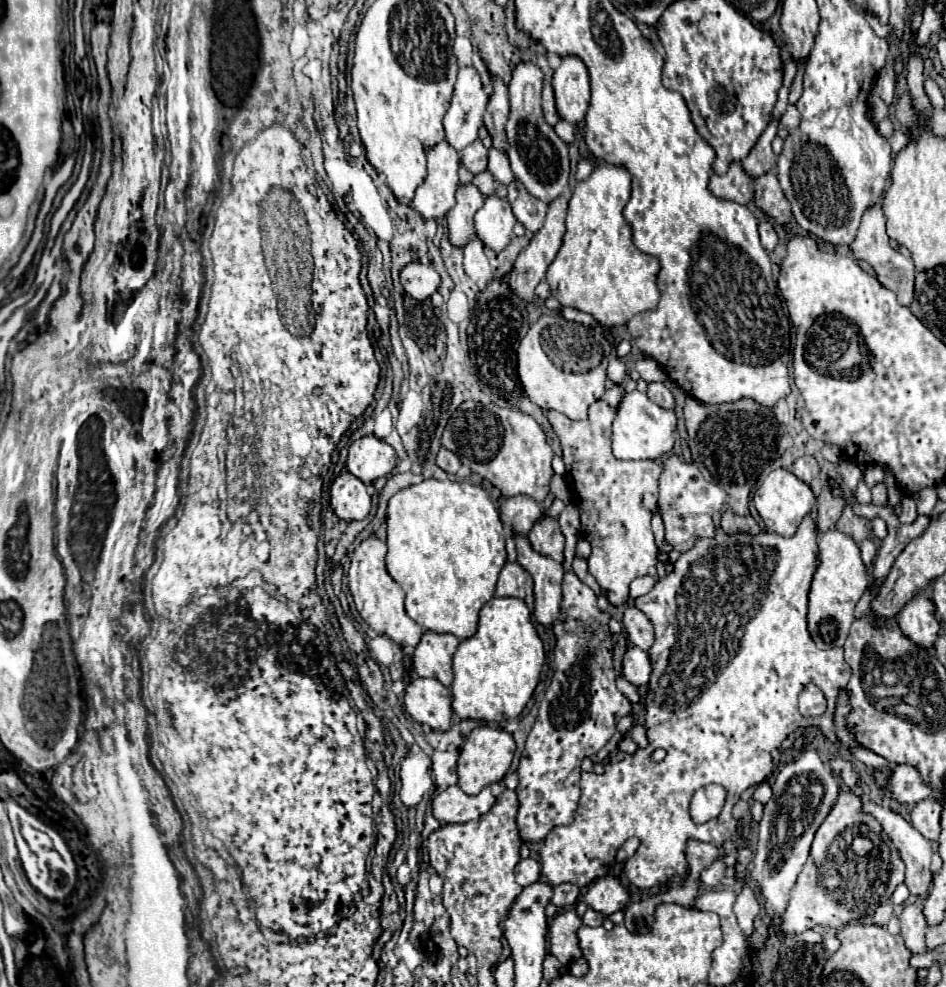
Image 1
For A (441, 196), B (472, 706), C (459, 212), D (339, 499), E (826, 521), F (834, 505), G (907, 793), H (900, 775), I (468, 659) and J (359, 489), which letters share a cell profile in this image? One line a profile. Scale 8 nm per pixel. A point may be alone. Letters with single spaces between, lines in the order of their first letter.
A
B I
C
D J
E F
G H

